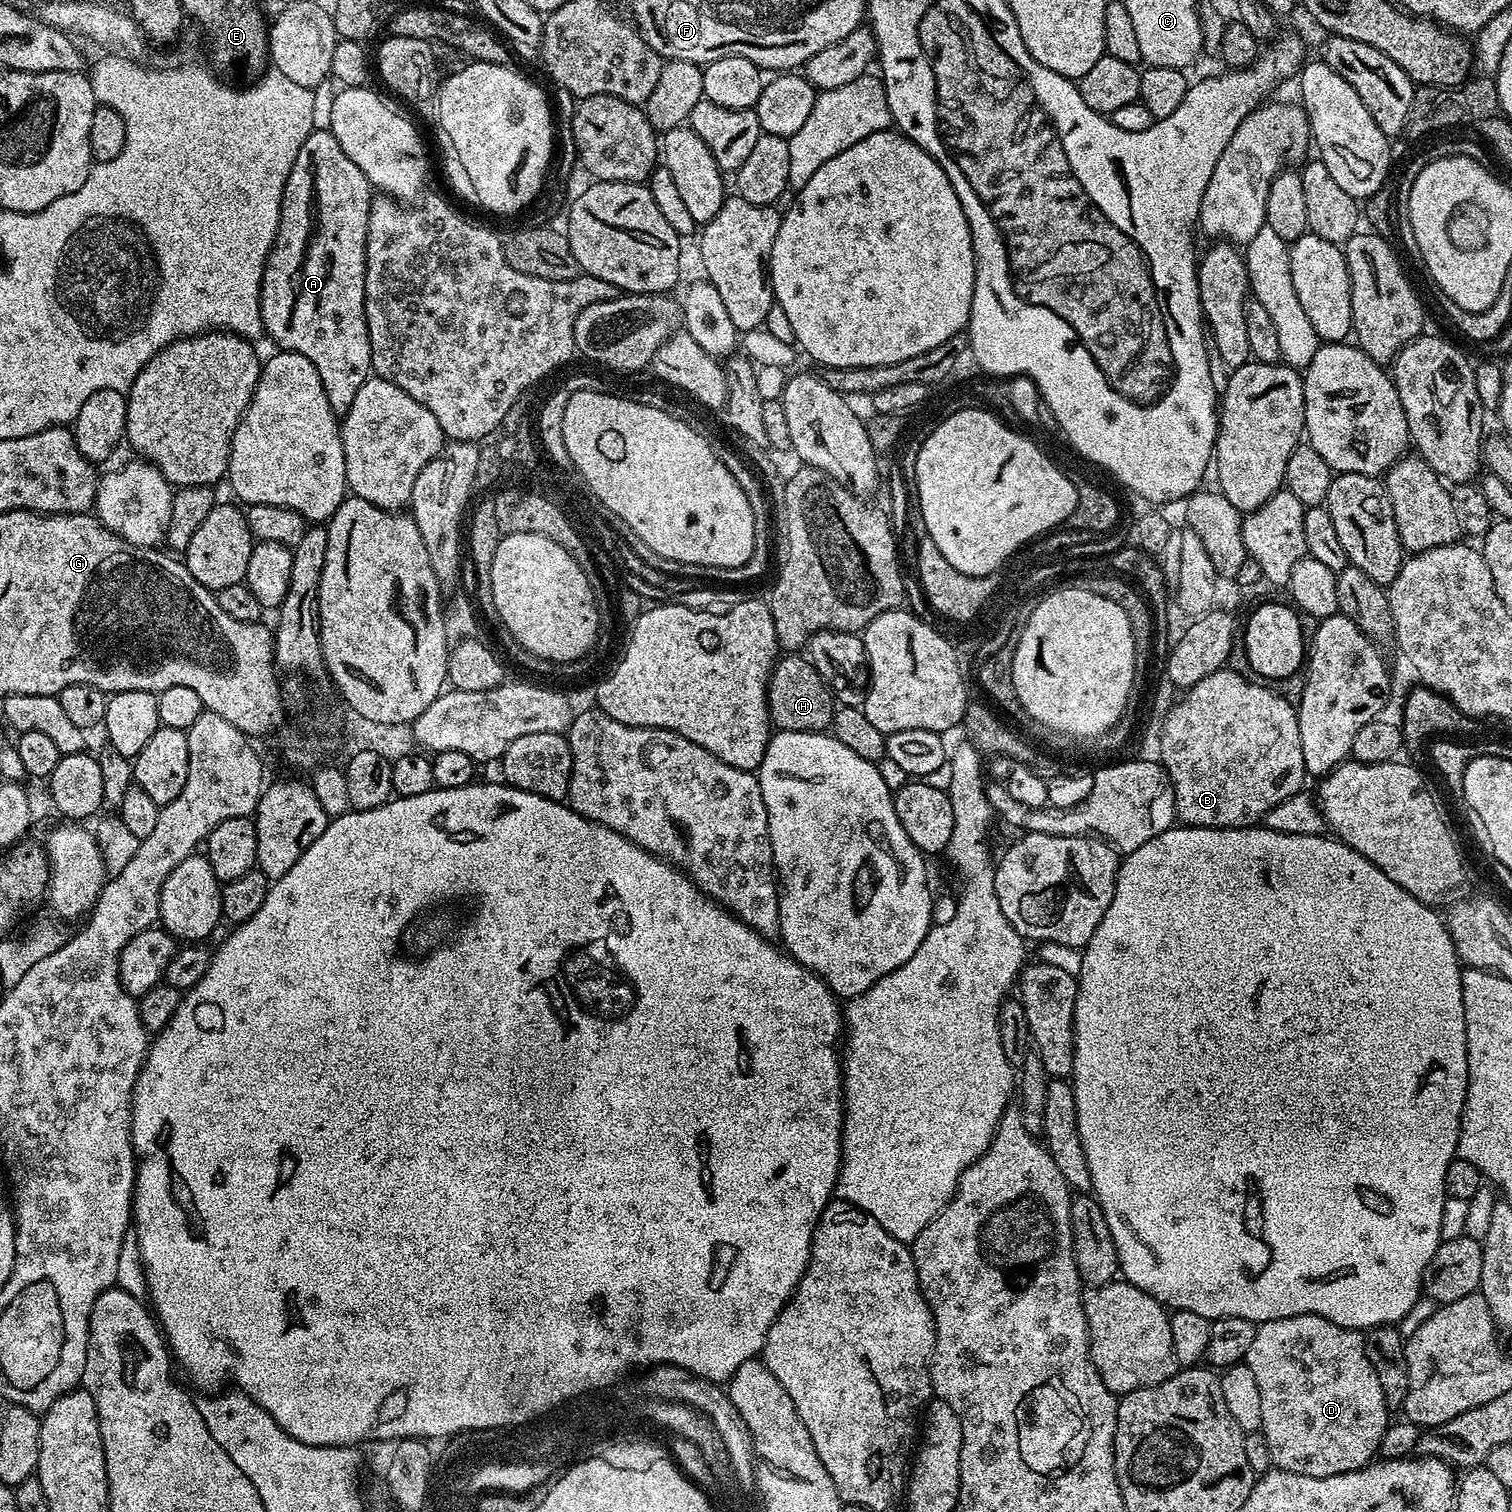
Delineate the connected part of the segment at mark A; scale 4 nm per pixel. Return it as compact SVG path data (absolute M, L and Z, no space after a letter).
M313 130L306 138L302 150L298 150L298 158L290 170L290 178L284 187L284 194L284 212L280 215L280 233L276 235L274 258L269 258L266 262L260 287L260 309L262 310L264 331L267 339L270 338L277 344L275 346L277 349L297 352L310 358L310 362L314 362L314 370L318 370L318 378L322 378L322 390L326 390L326 398L330 401L330 406L336 413L343 414L348 411L350 402L354 402L358 390L362 390L362 386L369 376L373 375L370 338L364 317L364 275L366 274L366 230L370 222L370 206L374 199L374 189L366 178L366 174L362 174L362 170L358 170L358 166L354 166L354 162L350 162L346 150L342 150L342 146L338 146L338 138L334 138L334 134L330 130Z

